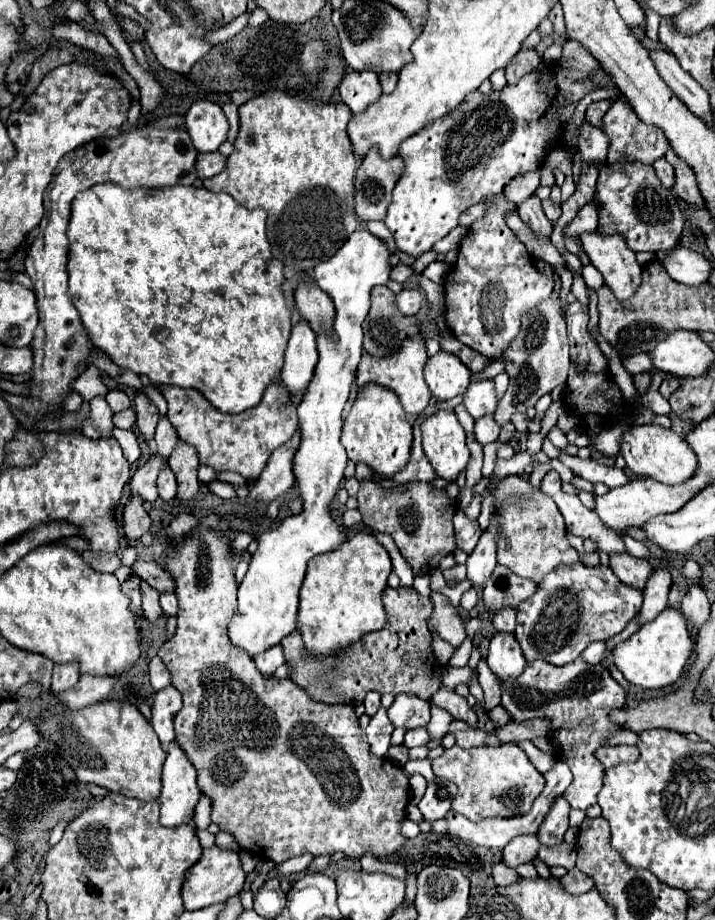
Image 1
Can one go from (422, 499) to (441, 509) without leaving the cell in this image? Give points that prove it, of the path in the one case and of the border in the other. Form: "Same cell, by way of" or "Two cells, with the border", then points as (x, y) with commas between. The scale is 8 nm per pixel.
Same cell, by way of (439, 505)

